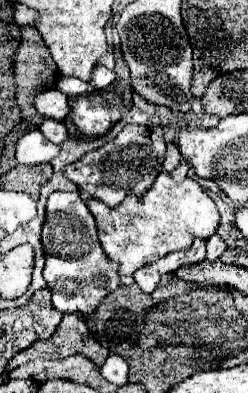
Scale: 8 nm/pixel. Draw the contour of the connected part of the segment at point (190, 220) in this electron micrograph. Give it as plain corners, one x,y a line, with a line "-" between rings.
167,172
157,176
149,192
141,196
127,194
115,208
109,208
99,200
87,200
87,208
95,216
99,242
107,258
119,262
121,276
131,276
137,268
151,264
169,252
189,248
195,238
207,240
217,232
221,218
215,202
195,180
187,178
177,184

